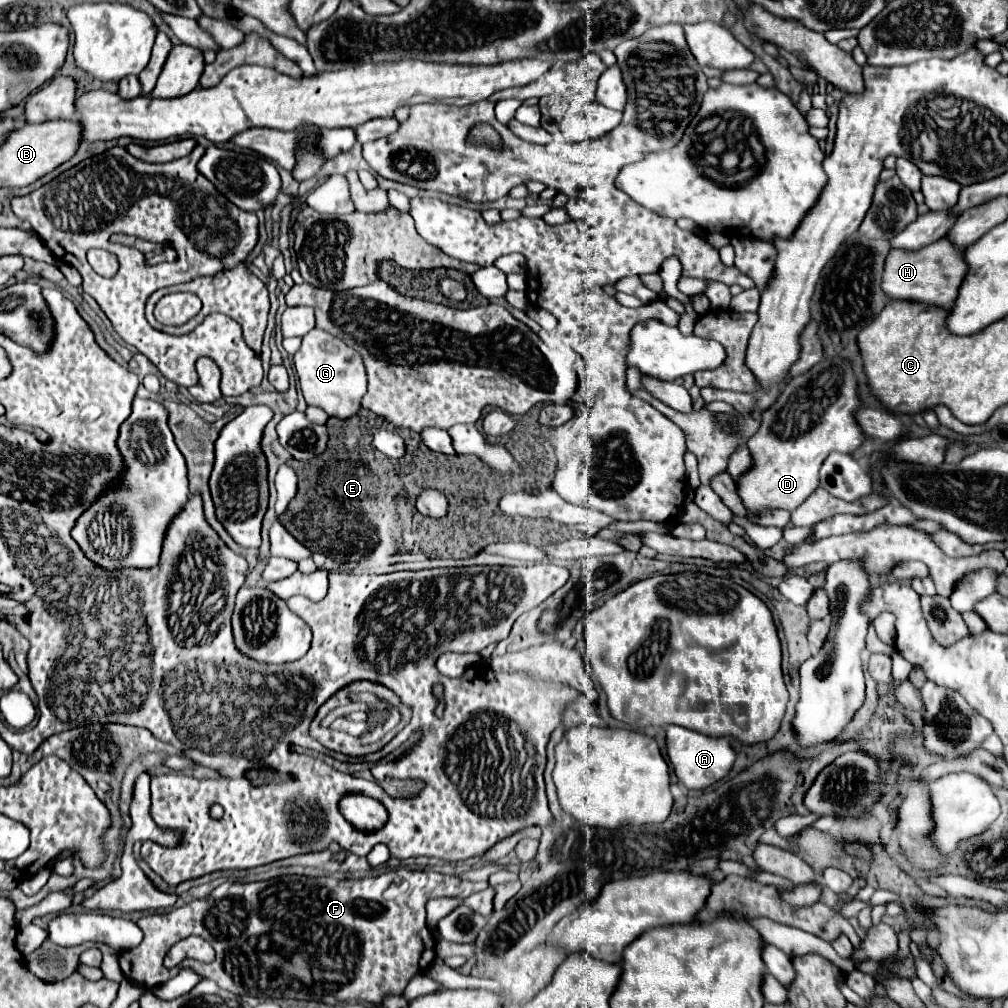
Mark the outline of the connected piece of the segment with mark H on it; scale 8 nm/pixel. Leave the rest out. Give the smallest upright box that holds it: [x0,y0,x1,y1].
[882,237,968,309]

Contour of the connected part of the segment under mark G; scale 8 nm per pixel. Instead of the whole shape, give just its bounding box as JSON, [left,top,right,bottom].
[294,327,366,419]

